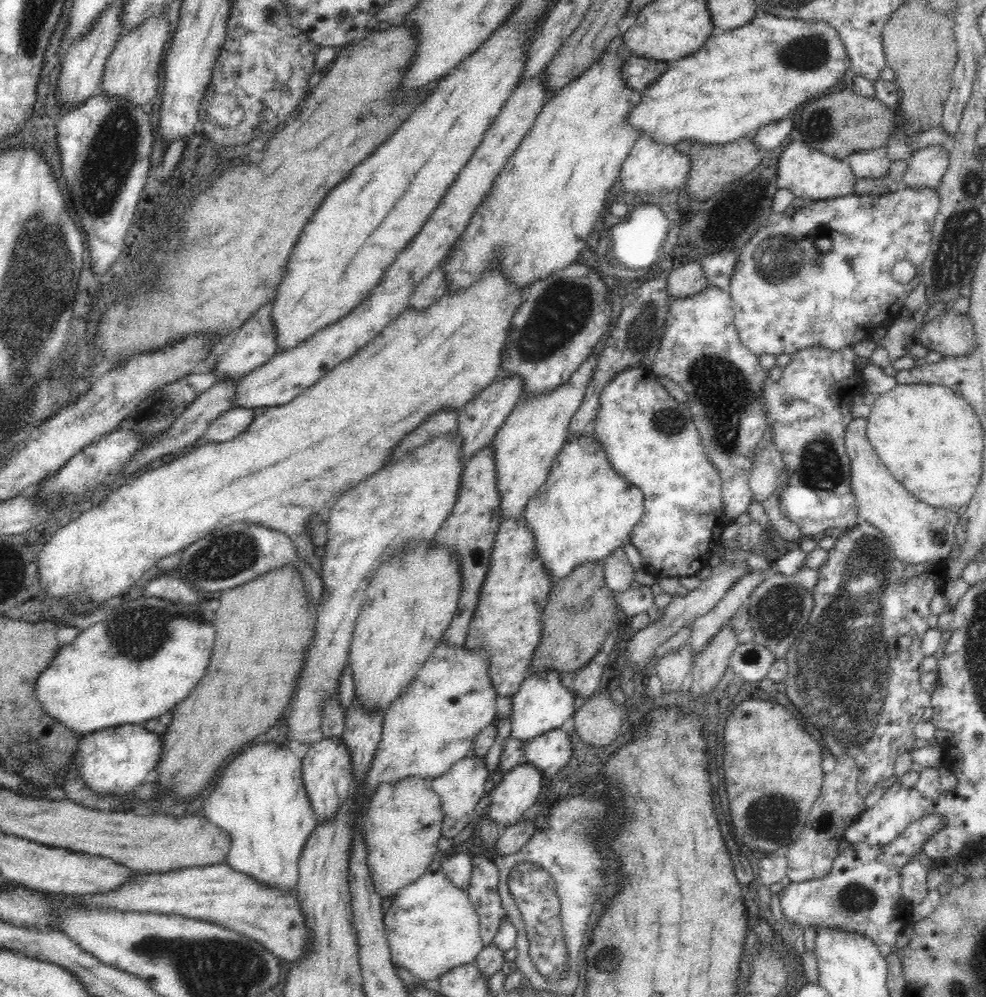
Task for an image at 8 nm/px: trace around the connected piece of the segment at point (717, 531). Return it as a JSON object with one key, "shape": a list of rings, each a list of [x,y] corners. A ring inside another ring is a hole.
{"shape":[[[628,366],[621,369],[614,374],[614,378],[600,390],[600,396],[598,396],[598,407],[596,408],[596,414],[592,418],[592,437],[596,437],[596,441],[600,441],[604,453],[612,469],[626,481],[629,485],[640,488],[643,494],[643,514],[640,517],[640,521],[634,526],[632,533],[630,534],[628,543],[631,543],[640,552],[642,557],[642,569],[652,575],[655,580],[666,577],[693,576],[697,572],[700,572],[702,568],[709,564],[710,558],[713,556],[713,551],[716,545],[720,543],[721,535],[724,529],[723,523],[723,510],[722,503],[722,490],[720,476],[716,471],[716,468],[712,467],[712,463],[706,456],[704,445],[700,442],[700,435],[692,415],[688,410],[687,404],[684,402],[678,402],[674,397],[670,396],[668,391],[662,387],[658,381],[658,376],[654,374],[651,368],[642,366]]]}

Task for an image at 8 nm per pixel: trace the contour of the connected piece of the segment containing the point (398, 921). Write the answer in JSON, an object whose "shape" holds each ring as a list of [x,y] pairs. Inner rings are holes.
{"shape":[[[437,853],[424,874],[390,898],[384,931],[396,967],[410,971],[414,980],[440,979],[456,966],[474,963],[485,948],[480,937],[477,910],[466,889],[454,886],[443,871],[444,854]]]}

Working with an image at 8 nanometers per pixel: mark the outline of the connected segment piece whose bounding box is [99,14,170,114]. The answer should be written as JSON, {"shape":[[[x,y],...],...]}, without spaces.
{"shape":[[[157,14],[139,24],[129,33],[124,33],[114,51],[104,62],[102,78],[100,78],[99,92],[110,99],[122,99],[130,101],[136,107],[142,107],[147,114],[150,111],[150,100],[158,94],[160,84],[160,63],[163,63],[162,55],[164,46],[168,42],[168,22],[164,14]]]}

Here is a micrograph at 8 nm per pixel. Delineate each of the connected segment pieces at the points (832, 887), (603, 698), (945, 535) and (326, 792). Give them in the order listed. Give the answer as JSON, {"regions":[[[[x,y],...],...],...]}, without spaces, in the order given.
{"regions":[[[[928,815],[908,825],[884,846],[850,843],[850,848],[836,854],[828,874],[819,879],[790,883],[777,893],[784,916],[803,929],[829,926],[863,934],[872,939],[880,954],[886,957],[897,948],[899,934],[910,921],[911,906],[903,899],[901,889],[901,867],[912,856],[924,856],[920,846],[942,824],[942,817]]],[[[607,682],[585,700],[572,716],[578,739],[584,745],[594,748],[610,746],[616,742],[616,732],[621,726],[620,718],[625,710],[610,701]]],[[[854,417],[848,422],[848,426],[844,430],[844,449],[846,449],[846,455],[851,458],[851,492],[855,497],[858,519],[868,522],[880,530],[880,533],[884,534],[890,542],[892,552],[895,553],[898,560],[907,565],[920,564],[926,560],[932,560],[932,562],[947,560],[950,550],[957,543],[955,527],[961,510],[934,508],[917,500],[910,492],[907,492],[878,459],[876,451],[872,449],[872,445],[866,436],[866,424],[866,417]]],[[[320,738],[308,747],[308,752],[303,758],[302,778],[304,792],[308,795],[308,801],[312,805],[312,814],[316,815],[316,821],[329,821],[345,805],[350,797],[352,784],[352,765],[348,757],[348,749],[342,740],[329,740]]]]}

